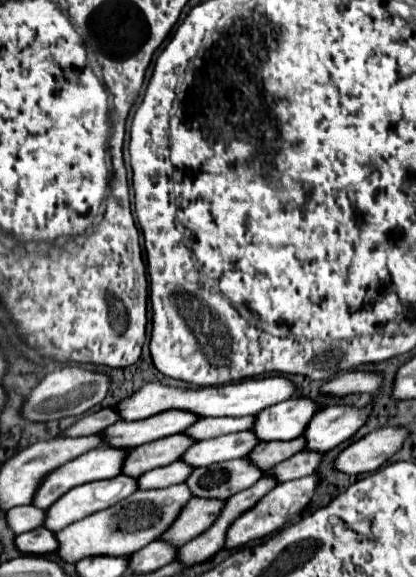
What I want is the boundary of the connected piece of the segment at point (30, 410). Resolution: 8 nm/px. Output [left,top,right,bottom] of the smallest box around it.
[21,367,109,423]

